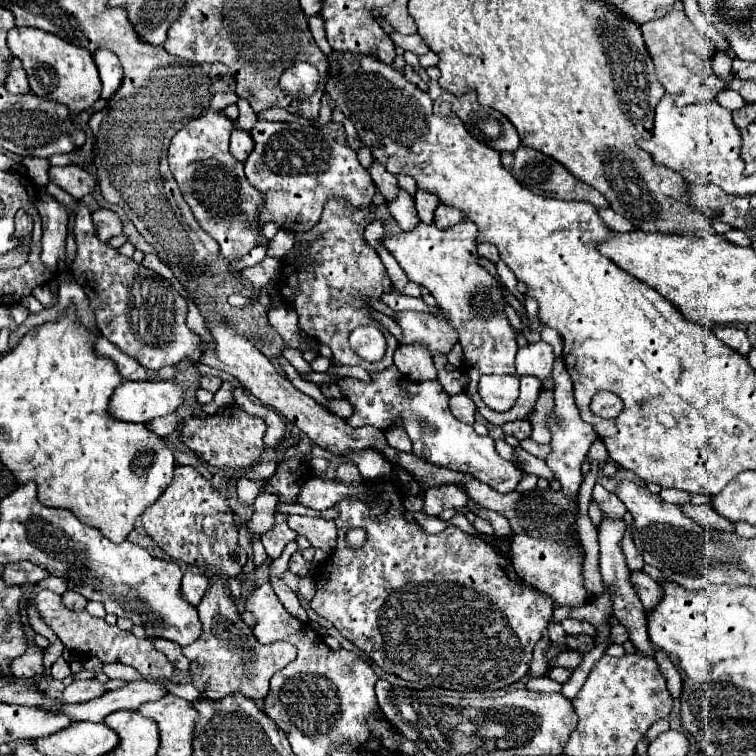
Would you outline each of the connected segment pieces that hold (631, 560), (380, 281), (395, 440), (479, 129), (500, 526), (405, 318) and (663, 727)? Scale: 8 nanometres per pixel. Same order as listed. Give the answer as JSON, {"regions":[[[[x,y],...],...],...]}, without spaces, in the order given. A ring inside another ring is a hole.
{"regions":[[[[626,531],[624,539],[622,539],[622,551],[624,551],[624,557],[626,557],[626,563],[628,563],[628,569],[630,571],[642,571],[644,569],[644,561],[638,553],[638,549],[634,547],[632,543],[632,535],[630,531]]],[[[344,199],[328,201],[316,229],[296,235],[296,245],[306,241],[310,243],[310,249],[296,259],[284,259],[280,279],[278,279],[280,293],[288,297],[290,305],[298,313],[298,327],[306,335],[314,335],[320,343],[328,345],[332,349],[332,361],[336,365],[360,365],[370,373],[380,373],[388,369],[392,365],[392,355],[398,347],[396,337],[366,313],[368,307],[366,299],[380,297],[384,291],[390,291],[392,285],[378,253],[364,241],[362,233],[370,221],[374,219],[386,221],[388,217],[390,211],[386,205],[378,209],[374,207],[354,209]],[[358,325],[374,325],[384,333],[388,341],[388,351],[382,361],[368,363],[350,349],[348,333]]],[[[392,427],[386,431],[386,439],[388,444],[401,452],[410,453],[412,451],[412,443],[408,439],[408,435],[404,433],[404,429],[400,427]]],[[[444,91],[436,101],[434,101],[434,113],[436,115],[456,115],[460,117],[460,121],[464,123],[464,127],[468,129],[468,133],[478,139],[480,143],[500,151],[500,153],[514,153],[518,147],[520,147],[520,137],[514,129],[514,125],[500,113],[500,111],[494,111],[492,107],[484,107],[478,103],[476,99],[476,93],[474,91],[468,91],[464,95],[452,95],[448,91]]],[[[476,509],[474,511],[478,517],[484,517],[490,521],[490,525],[494,527],[494,537],[496,539],[510,539],[512,537],[512,529],[510,529],[510,523],[506,517],[502,517],[500,513],[494,513],[494,511],[486,511],[486,509]]],[[[396,311],[396,323],[402,329],[400,345],[422,343],[428,347],[430,355],[446,355],[458,341],[458,333],[448,325],[446,317],[434,317],[430,313],[418,311]]],[[[658,719],[648,731],[646,731],[646,741],[650,743],[650,741],[654,741],[660,733],[664,733],[664,731],[668,731],[670,729],[670,721],[668,719]]]]}

